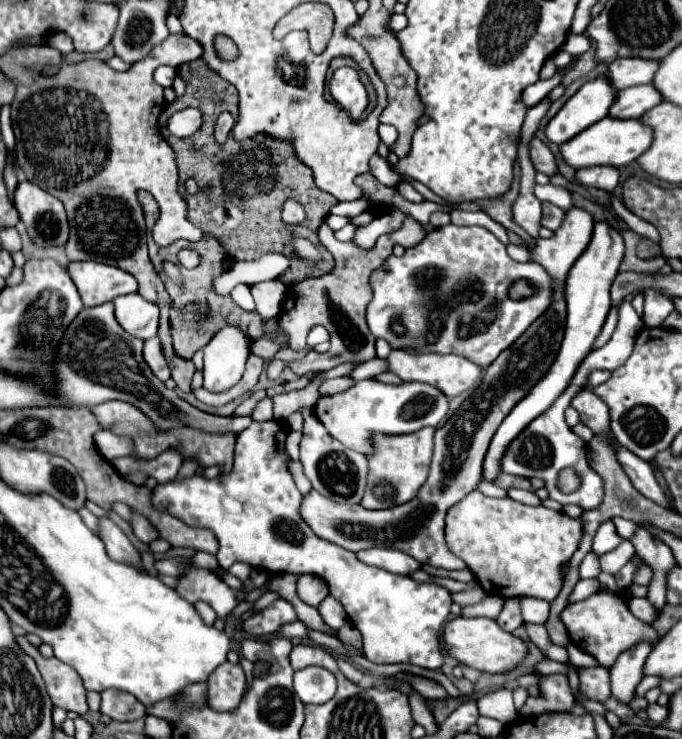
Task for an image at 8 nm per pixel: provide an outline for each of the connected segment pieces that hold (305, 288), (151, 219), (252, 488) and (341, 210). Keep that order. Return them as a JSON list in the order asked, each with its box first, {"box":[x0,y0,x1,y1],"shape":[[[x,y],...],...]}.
[{"box":[277,216,427,364],"shape":[[[407,216],[399,230],[395,230],[393,234],[383,234],[377,240],[375,248],[363,250],[363,248],[355,246],[353,242],[339,242],[333,236],[333,230],[327,224],[321,224],[319,244],[329,248],[329,252],[335,258],[335,268],[329,274],[323,274],[319,278],[307,278],[307,280],[301,280],[301,282],[289,286],[285,302],[283,302],[283,310],[281,310],[283,314],[277,316],[277,326],[279,326],[277,332],[287,338],[289,348],[303,350],[303,348],[307,348],[305,338],[313,326],[317,326],[317,324],[331,326],[331,322],[327,320],[329,314],[333,314],[333,320],[351,318],[349,362],[361,364],[361,362],[375,358],[375,336],[369,332],[369,326],[365,324],[365,308],[373,296],[371,286],[369,286],[369,276],[377,266],[381,266],[391,256],[391,250],[395,244],[401,244],[403,248],[413,248],[425,238],[425,234],[427,232],[423,230],[423,226],[417,220],[413,220],[411,216]]]},{"box":[139,192,159,230],"shape":[[[139,192],[139,202],[145,210],[145,220],[147,220],[147,226],[149,230],[153,228],[153,224],[157,222],[157,216],[159,216],[159,206],[155,202],[155,198],[149,194],[149,192]]]},{"box":[153,420,451,670],"shape":[[[269,420],[269,422],[253,422],[247,430],[243,430],[236,438],[235,451],[237,453],[237,460],[234,460],[233,472],[227,474],[227,476],[221,476],[221,478],[213,478],[213,480],[207,480],[199,474],[191,476],[191,478],[185,478],[181,482],[167,482],[167,484],[161,484],[153,490],[153,504],[155,506],[161,506],[163,510],[167,510],[171,516],[183,520],[187,526],[199,526],[199,528],[209,528],[215,532],[221,548],[219,548],[219,566],[223,570],[227,570],[229,566],[233,566],[235,562],[244,562],[251,565],[254,568],[260,568],[267,570],[267,572],[289,572],[289,574],[315,574],[315,576],[323,576],[323,580],[329,584],[329,594],[345,608],[347,612],[347,618],[351,620],[351,624],[361,632],[363,636],[363,650],[365,650],[365,658],[375,662],[375,664],[413,664],[413,666],[421,666],[421,668],[431,668],[431,670],[437,670],[441,664],[443,664],[443,652],[441,652],[441,644],[439,644],[439,638],[437,638],[437,630],[441,628],[441,624],[445,622],[445,618],[449,616],[449,608],[451,608],[451,594],[449,590],[441,588],[441,586],[435,586],[435,584],[419,584],[415,580],[411,580],[409,576],[397,576],[397,574],[391,574],[391,572],[385,572],[385,570],[377,570],[373,566],[367,566],[367,564],[361,564],[357,560],[357,556],[345,548],[337,548],[337,544],[329,544],[325,540],[321,540],[319,536],[315,536],[315,532],[301,520],[299,512],[297,512],[297,504],[301,504],[301,492],[297,490],[295,486],[295,480],[289,472],[289,454],[285,450],[285,438],[287,438],[287,428],[275,420]]]},{"box":[331,200,371,218],"shape":[[[357,200],[357,202],[339,202],[339,204],[335,204],[331,208],[331,214],[353,218],[353,216],[357,216],[357,214],[361,214],[361,212],[365,212],[369,208],[371,208],[371,204],[369,202],[361,202],[361,200]]]}]

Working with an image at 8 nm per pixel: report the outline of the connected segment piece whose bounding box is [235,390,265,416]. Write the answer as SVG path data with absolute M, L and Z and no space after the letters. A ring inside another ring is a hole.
M257 390L257 392L253 392L249 398L245 398L245 400L237 406L237 412L235 412L235 414L239 414L239 416L251 416L255 404L257 404L261 398L265 398L265 390Z

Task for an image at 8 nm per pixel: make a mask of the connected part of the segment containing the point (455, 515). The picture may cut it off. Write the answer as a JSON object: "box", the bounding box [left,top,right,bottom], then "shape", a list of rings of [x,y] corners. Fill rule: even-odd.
{"box":[445,490,581,600],"shape":[[[479,490],[469,492],[469,496],[449,508],[445,516],[445,540],[449,550],[467,564],[485,594],[499,598],[533,596],[555,600],[563,586],[559,568],[577,550],[581,528],[579,518],[569,518],[563,512],[527,506],[511,498],[489,498]]]}

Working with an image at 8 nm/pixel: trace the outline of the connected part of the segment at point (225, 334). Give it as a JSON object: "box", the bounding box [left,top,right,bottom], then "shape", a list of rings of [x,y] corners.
{"box":[203,326,251,392],"shape":[[[239,326],[221,328],[205,350],[205,368],[203,368],[203,388],[211,392],[225,392],[235,386],[245,370],[245,362],[251,346],[251,336]]]}

